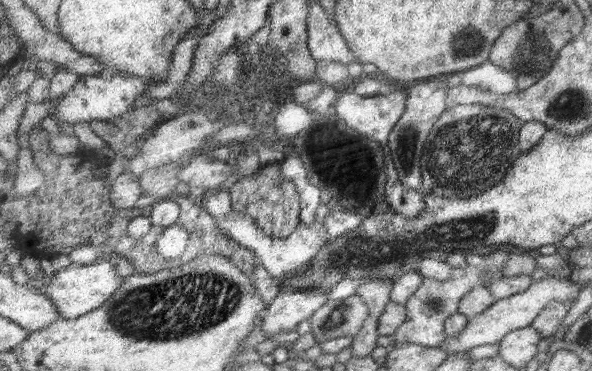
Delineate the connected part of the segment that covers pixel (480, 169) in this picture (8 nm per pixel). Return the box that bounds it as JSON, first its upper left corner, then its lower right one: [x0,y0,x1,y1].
[422,104,523,198]

